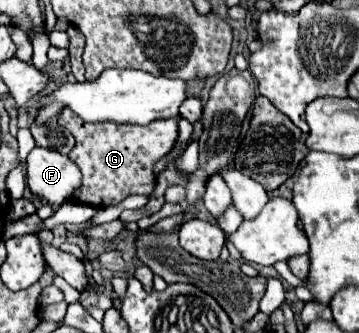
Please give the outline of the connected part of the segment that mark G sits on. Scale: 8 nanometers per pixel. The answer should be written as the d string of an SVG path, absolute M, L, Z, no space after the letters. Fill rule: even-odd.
M67 108L59 114L59 124L75 136L75 146L69 152L69 158L79 166L83 174L83 184L77 190L77 196L73 196L73 200L97 208L117 206L131 194L151 196L157 186L153 166L171 152L179 132L177 118L153 120L153 124L147 126L89 124Z

